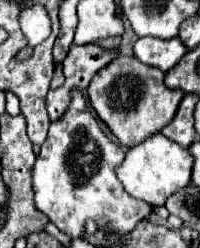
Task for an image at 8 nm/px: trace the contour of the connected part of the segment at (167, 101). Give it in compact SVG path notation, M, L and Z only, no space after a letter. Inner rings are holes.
M118 56L108 66L96 72L88 86L88 96L96 114L106 122L120 144L132 148L144 142L148 136L158 134L174 120L184 92L166 88L164 72L156 70L154 66L142 64L136 56Z

